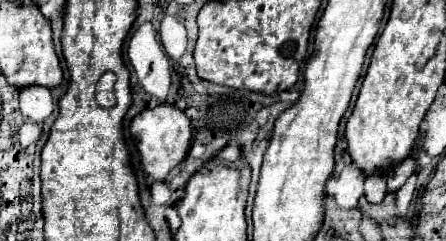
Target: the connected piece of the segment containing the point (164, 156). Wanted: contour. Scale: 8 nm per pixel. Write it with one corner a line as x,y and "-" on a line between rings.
160,104
156,108
142,110
132,120
130,132
132,132
132,138
134,138
136,148
140,152
144,172
154,180
164,182
168,178
168,174
174,168
178,168
186,158
188,144
192,140
192,122
190,122
190,118
186,116
184,110
180,110
172,104

